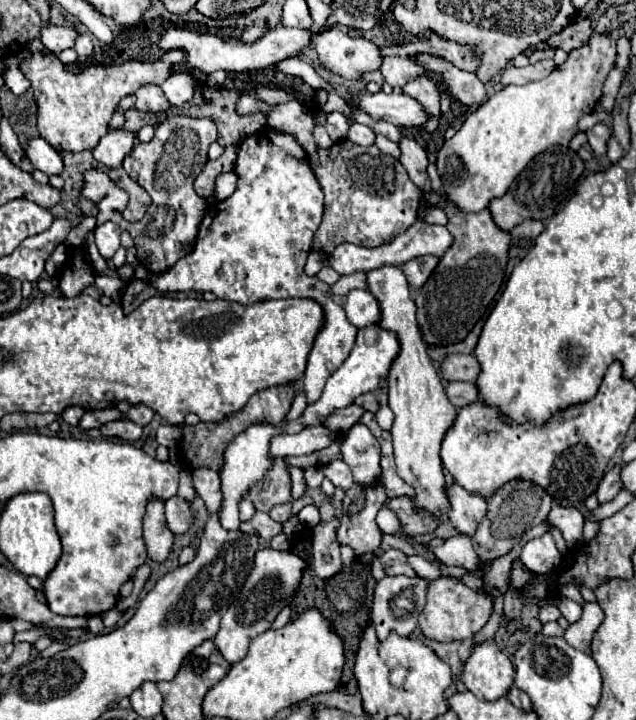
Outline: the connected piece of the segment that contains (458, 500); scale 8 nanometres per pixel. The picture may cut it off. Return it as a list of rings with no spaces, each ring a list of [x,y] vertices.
[[[459,485],[447,489],[447,495],[451,501],[449,521],[461,535],[471,537],[477,531],[477,525],[481,523],[483,515],[487,513],[487,501],[479,495],[471,495]]]

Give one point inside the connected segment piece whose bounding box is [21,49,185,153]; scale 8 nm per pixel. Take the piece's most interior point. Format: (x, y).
(74, 108)

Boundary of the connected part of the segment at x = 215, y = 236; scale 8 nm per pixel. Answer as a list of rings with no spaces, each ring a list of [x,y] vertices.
[[[269,127],[241,141],[235,161],[235,173],[239,177],[237,191],[229,199],[211,205],[211,209],[201,221],[193,251],[183,259],[179,259],[169,271],[157,275],[153,279],[153,285],[161,293],[211,291],[219,299],[229,299],[243,305],[251,305],[263,299],[285,299],[285,297],[309,297],[319,301],[325,309],[325,325],[319,331],[315,345],[309,353],[307,371],[303,379],[303,391],[307,395],[307,403],[315,403],[315,399],[319,399],[319,395],[323,393],[327,379],[341,367],[343,359],[347,359],[347,355],[351,353],[357,335],[357,329],[347,321],[343,307],[329,301],[329,285],[319,281],[317,277],[307,277],[303,273],[315,229],[319,227],[323,215],[323,191],[309,167],[303,147],[291,135],[279,133],[275,129],[271,133]]]

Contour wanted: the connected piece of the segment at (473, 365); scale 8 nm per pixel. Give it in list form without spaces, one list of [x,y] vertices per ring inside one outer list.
[[[453,353],[443,359],[441,373],[447,381],[475,381],[479,375],[479,363],[473,355]]]

